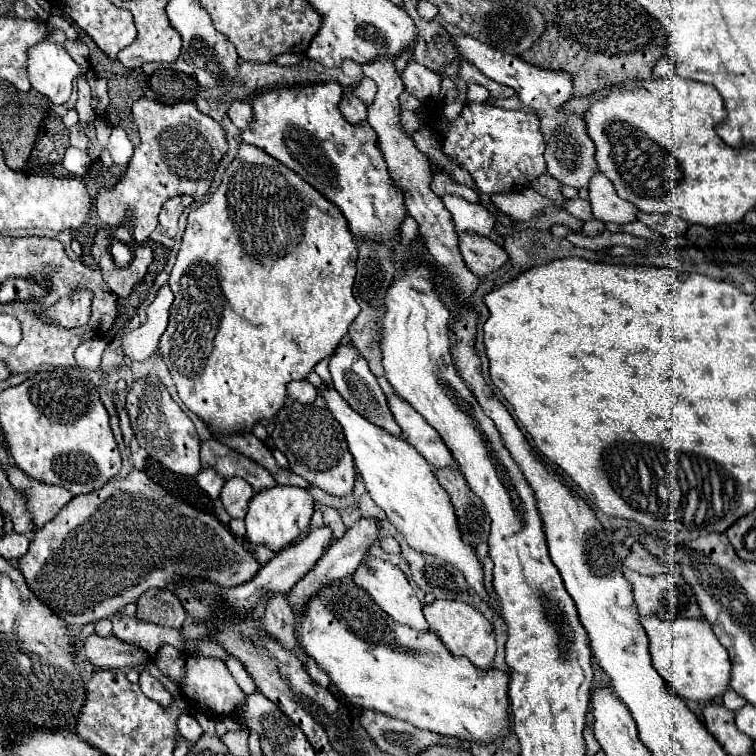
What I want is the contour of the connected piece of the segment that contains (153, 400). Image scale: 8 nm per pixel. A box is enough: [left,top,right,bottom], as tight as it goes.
[126,377,202,477]

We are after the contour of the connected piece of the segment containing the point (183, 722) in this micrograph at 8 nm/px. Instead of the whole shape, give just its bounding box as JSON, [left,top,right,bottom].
[176,715,202,743]

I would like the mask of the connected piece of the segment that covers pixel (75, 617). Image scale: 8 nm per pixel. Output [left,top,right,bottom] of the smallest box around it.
[18,469,260,627]

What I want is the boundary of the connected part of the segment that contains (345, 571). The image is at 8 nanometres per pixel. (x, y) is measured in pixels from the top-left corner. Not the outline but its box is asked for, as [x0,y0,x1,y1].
[290,517,382,617]

